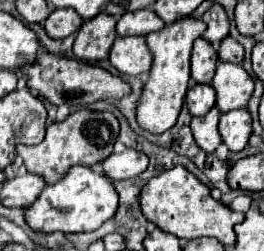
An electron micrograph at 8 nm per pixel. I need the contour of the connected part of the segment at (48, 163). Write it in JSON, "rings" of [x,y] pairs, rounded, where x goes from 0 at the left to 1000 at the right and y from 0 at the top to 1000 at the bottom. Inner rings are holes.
{"rings":[[[295,438],[265,454],[242,486],[205,486],[174,510],[174,542],[136,582],[68,574],[68,622],[91,637],[91,661],[114,693],[144,693],[167,709],[174,733],[205,733],[250,693],[273,661],[348,661],[386,645],[424,614],[432,566],[447,550],[455,494],[424,446],[348,446],[348,438]]]}

